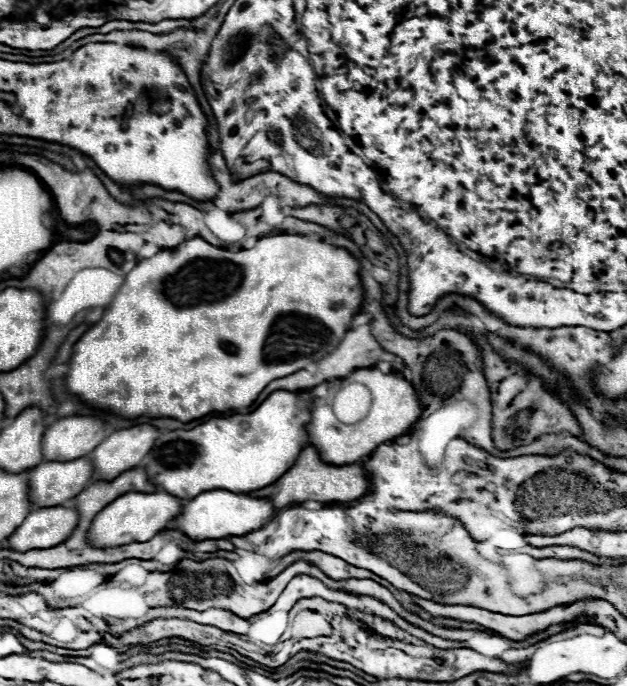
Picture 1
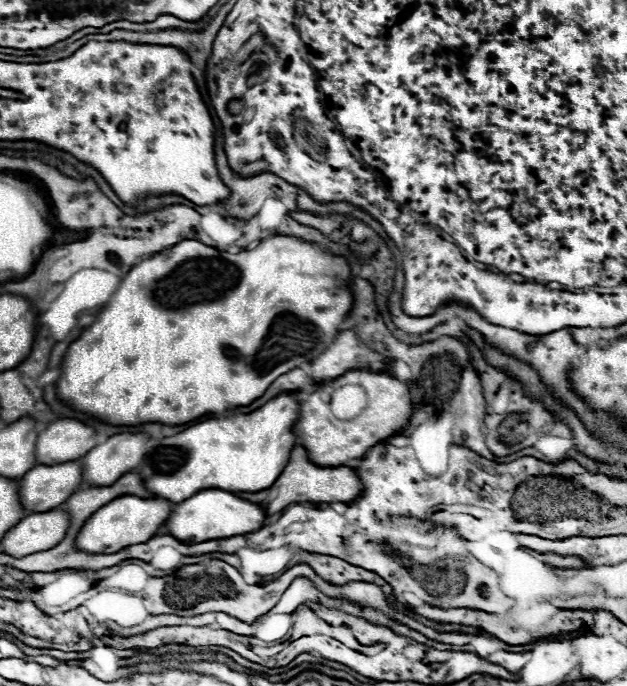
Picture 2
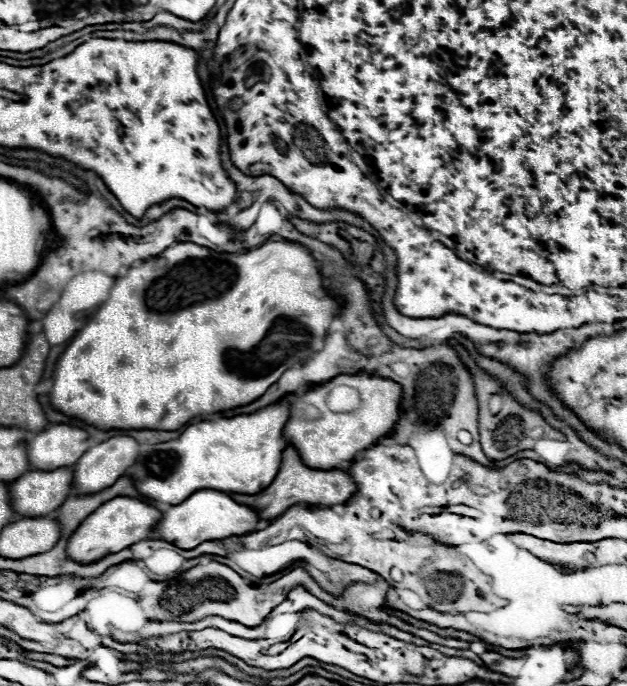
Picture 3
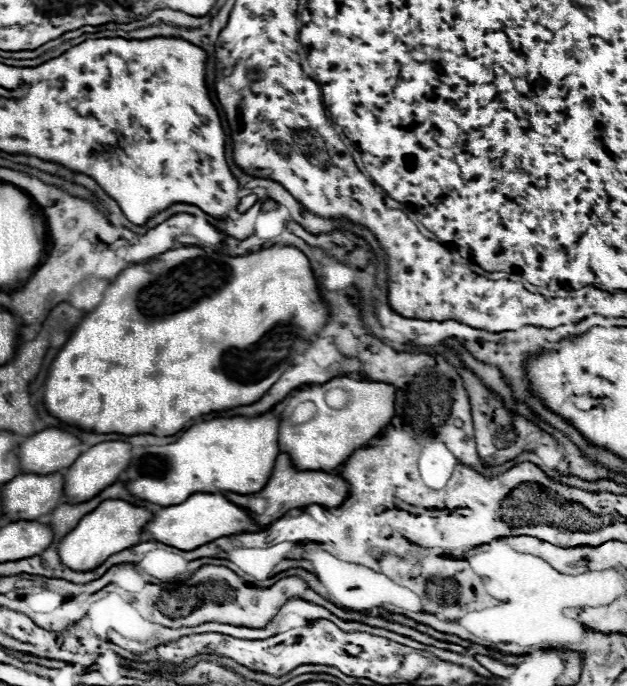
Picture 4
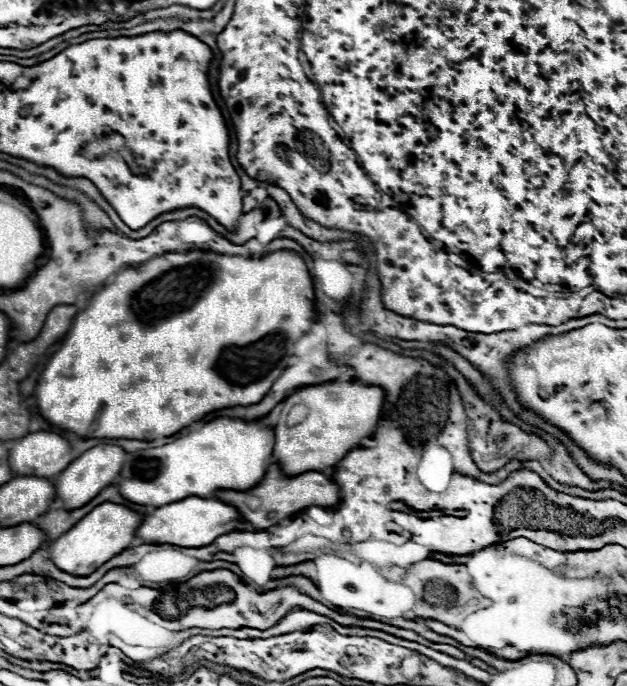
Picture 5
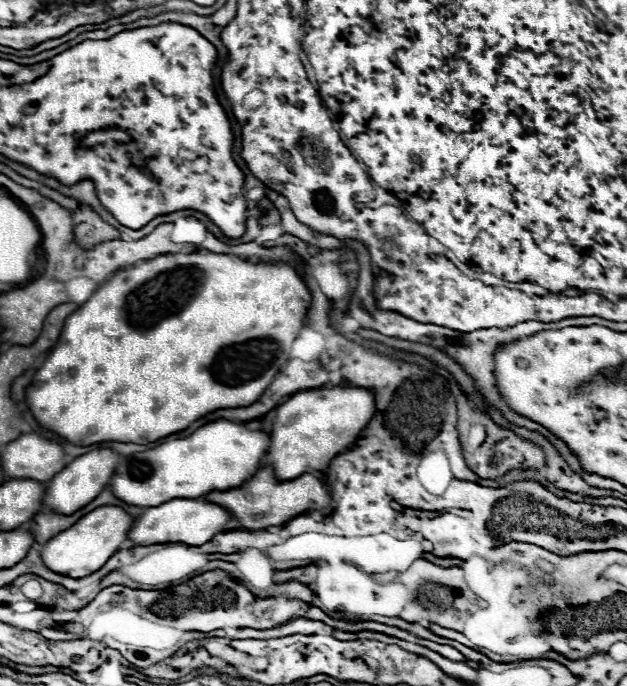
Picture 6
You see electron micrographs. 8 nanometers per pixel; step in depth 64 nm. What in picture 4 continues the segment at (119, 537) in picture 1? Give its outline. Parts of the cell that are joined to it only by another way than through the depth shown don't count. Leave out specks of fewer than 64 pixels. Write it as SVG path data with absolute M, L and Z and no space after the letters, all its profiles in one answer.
M104 500L104 504L96 508L96 512L84 516L84 520L80 520L80 524L68 536L64 536L58 548L60 560L62 564L68 564L68 568L76 568L76 570L96 568L96 564L102 564L108 556L138 544L144 526L152 518L154 514L144 506L134 506L124 500Z

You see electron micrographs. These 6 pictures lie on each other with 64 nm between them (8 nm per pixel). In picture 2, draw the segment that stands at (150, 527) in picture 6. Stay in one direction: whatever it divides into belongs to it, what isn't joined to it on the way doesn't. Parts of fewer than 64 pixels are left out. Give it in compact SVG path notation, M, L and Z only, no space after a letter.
M202 490L194 494L192 498L180 502L174 506L170 518L166 520L162 532L168 532L170 536L176 536L184 542L204 542L204 540L216 540L216 538L228 538L228 536L242 536L248 532L256 532L256 528L262 528L266 520L266 508L248 500L242 500L226 490Z

